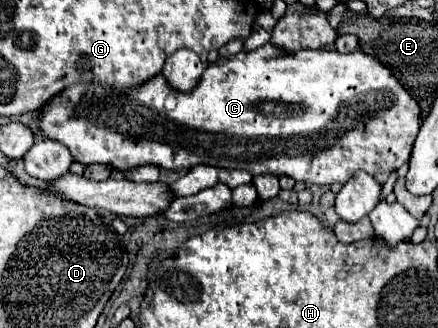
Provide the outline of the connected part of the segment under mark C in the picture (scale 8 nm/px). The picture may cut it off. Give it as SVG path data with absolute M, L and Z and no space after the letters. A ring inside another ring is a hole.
M270 42L250 54L242 50L232 58L218 58L204 70L192 94L172 90L162 74L130 92L116 92L98 84L74 84L44 106L40 120L42 132L50 140L68 146L74 160L84 166L98 162L116 170L128 170L154 164L168 170L182 170L210 164L218 168L240 168L252 176L290 174L296 182L318 186L346 184L358 170L370 176L398 170L410 160L420 126L422 110L418 100L374 56L362 50L350 54L336 50L284 54ZM172 94L176 96L176 106L168 110L164 102Z

